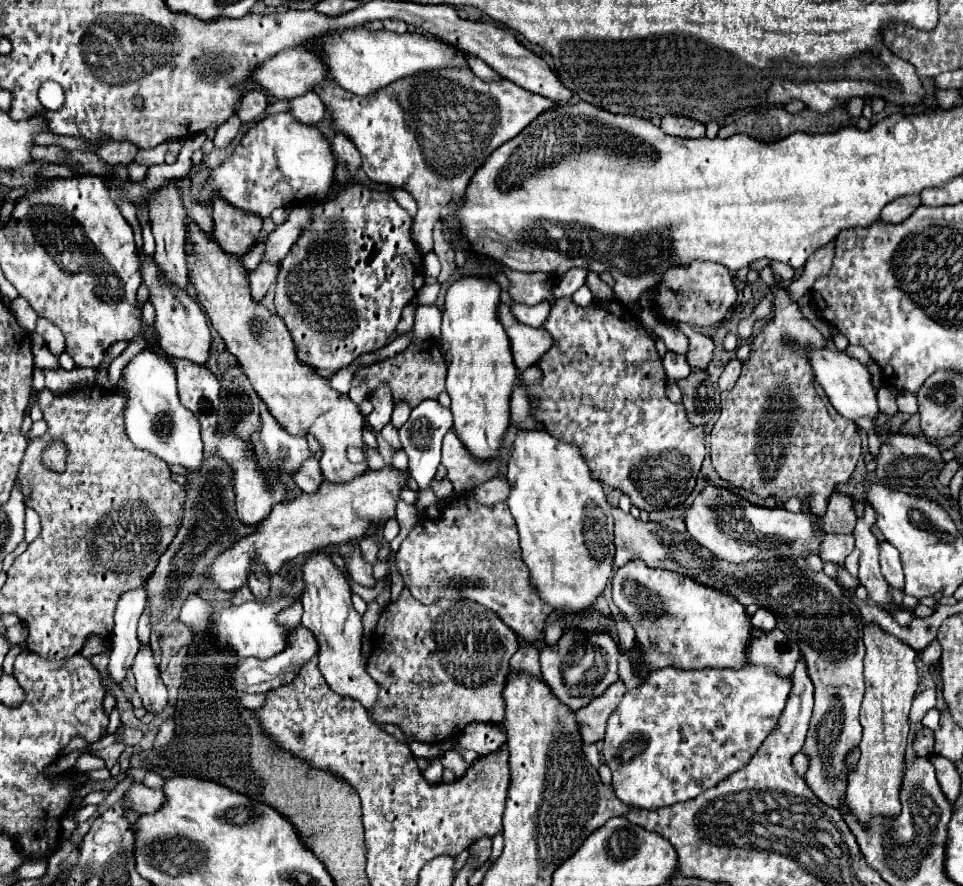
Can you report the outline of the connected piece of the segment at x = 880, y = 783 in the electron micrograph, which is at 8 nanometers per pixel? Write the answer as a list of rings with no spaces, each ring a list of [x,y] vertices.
[[[876,625],[864,629],[864,677],[866,693],[860,709],[860,721],[864,727],[860,741],[860,761],[852,777],[848,779],[846,805],[858,817],[868,821],[874,815],[896,817],[900,813],[900,783],[904,775],[904,749],[908,739],[908,713],[912,707],[914,691],[918,687],[916,673],[916,651],[904,645],[898,637],[884,633]]]

